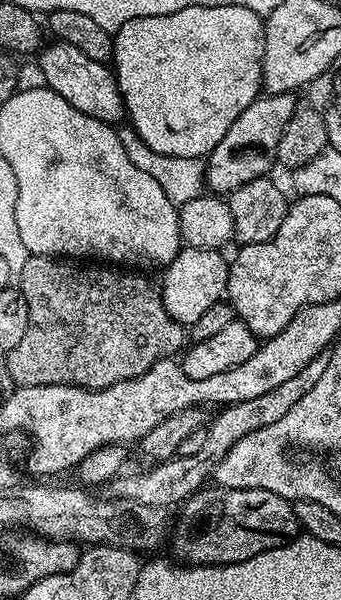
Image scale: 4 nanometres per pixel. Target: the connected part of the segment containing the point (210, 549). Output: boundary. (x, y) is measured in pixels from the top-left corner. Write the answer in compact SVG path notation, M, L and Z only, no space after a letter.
M207 485L181 504L179 511L182 512L178 517L176 515L172 530L169 532L168 547L174 550L173 558L179 564L192 567L248 561L248 557L256 557L256 553L276 549L280 545L289 543L291 539L297 539L300 534L294 503L280 497L280 493L272 493L268 489L248 489L247 487L228 489L217 485Z

